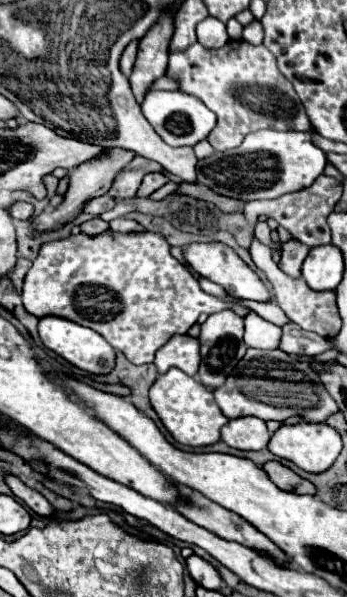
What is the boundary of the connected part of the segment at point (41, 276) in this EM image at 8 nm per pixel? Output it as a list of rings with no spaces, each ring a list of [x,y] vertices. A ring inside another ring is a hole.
[[[112,228],[90,236],[86,232],[46,242],[28,270],[22,303],[38,318],[54,314],[88,326],[102,334],[134,364],[154,362],[154,354],[172,334],[184,334],[202,312],[234,306],[242,316],[246,308],[206,294],[196,276],[170,254],[170,244],[158,232],[116,232]]]

